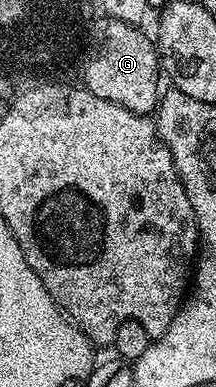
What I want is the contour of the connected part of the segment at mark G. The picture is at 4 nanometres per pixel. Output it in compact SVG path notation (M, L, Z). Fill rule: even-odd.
M108 18L104 20L101 26L96 26L92 30L92 35L87 35L86 52L88 50L88 59L84 62L84 80L82 86L94 96L98 96L107 102L118 104L135 114L145 116L151 115L159 107L162 85L162 67L160 65L160 55L157 51L155 41L148 38L140 31L139 25L131 22L123 22L117 18Z

